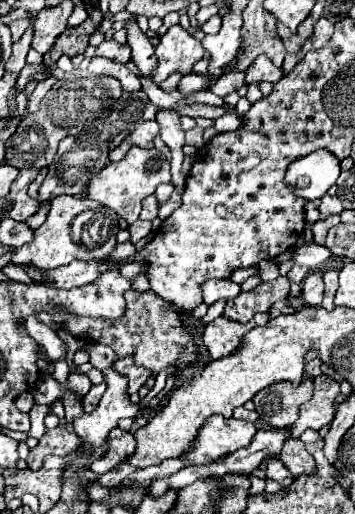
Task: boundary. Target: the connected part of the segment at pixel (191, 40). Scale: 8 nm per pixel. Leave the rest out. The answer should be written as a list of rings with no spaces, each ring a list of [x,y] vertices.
[[[180,24],[170,26],[168,32],[160,36],[160,44],[156,46],[158,70],[154,72],[152,80],[160,84],[172,72],[188,74],[202,56],[204,56],[204,48],[196,36],[188,34]]]

